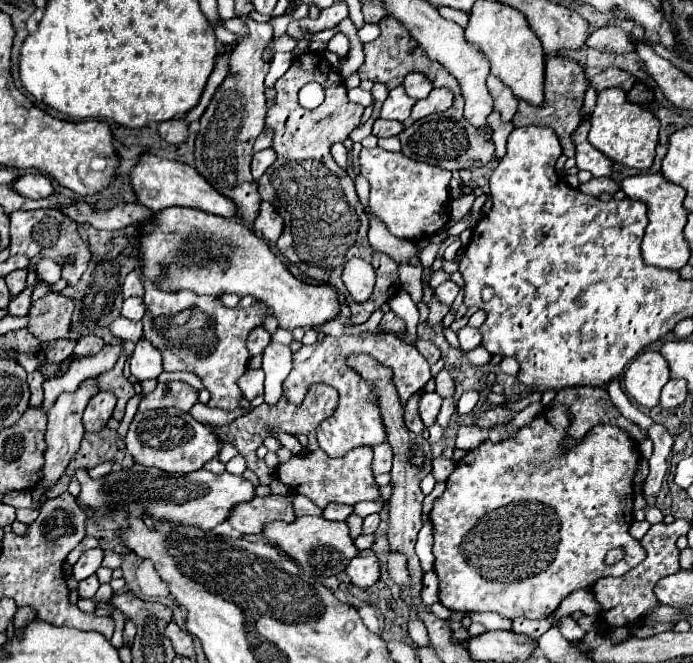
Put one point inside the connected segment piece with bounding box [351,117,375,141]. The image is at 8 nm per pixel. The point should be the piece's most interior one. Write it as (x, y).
(359, 133)

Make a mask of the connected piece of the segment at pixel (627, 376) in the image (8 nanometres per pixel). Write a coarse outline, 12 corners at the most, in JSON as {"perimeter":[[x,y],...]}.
{"perimeter":[[643,351],[623,373],[629,397],[655,407],[669,381],[669,365]]}

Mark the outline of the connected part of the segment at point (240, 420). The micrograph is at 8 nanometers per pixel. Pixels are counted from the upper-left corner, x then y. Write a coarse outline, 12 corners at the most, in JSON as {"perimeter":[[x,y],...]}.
{"perimeter":[[313,385],[301,405],[283,395],[229,427],[213,427],[259,473],[257,457],[271,429],[307,435],[337,405],[335,389]]}

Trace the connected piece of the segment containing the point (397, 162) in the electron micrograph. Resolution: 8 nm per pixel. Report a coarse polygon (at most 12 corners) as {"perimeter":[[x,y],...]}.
{"perimeter":[[361,149],[369,211],[417,241],[447,225],[451,171]]}

